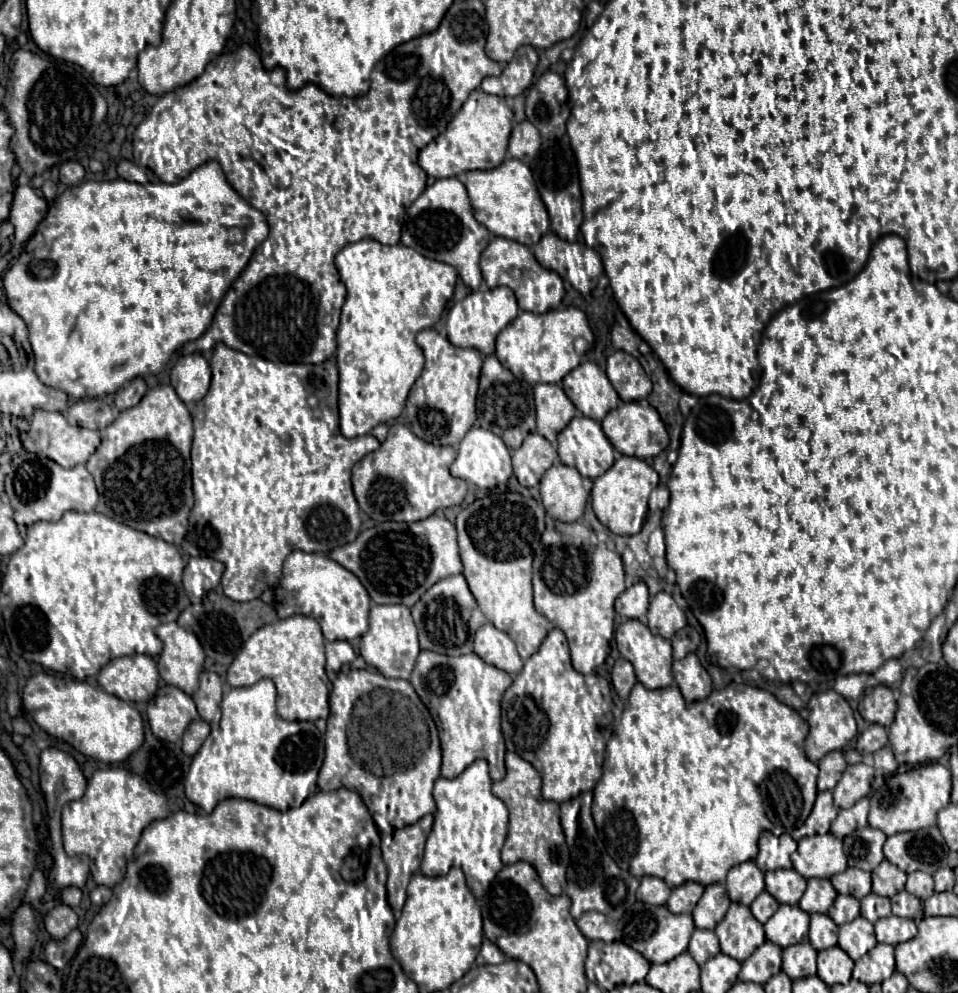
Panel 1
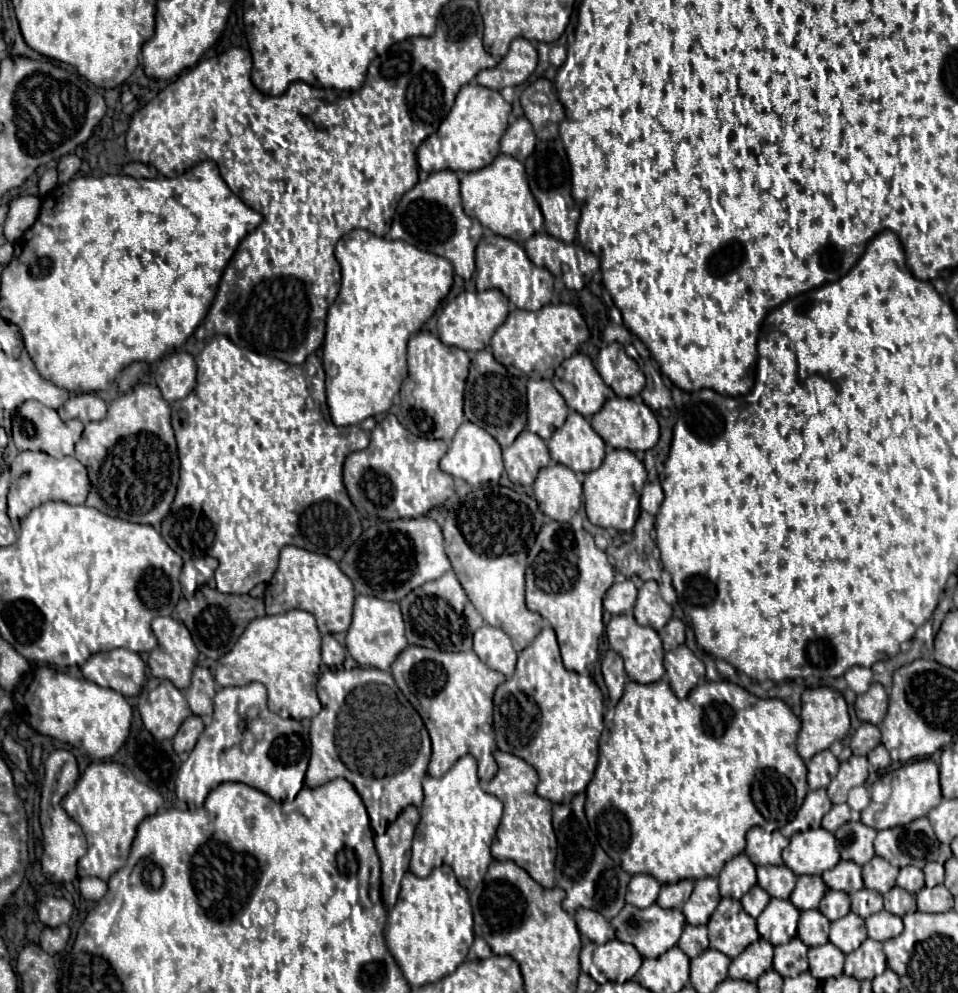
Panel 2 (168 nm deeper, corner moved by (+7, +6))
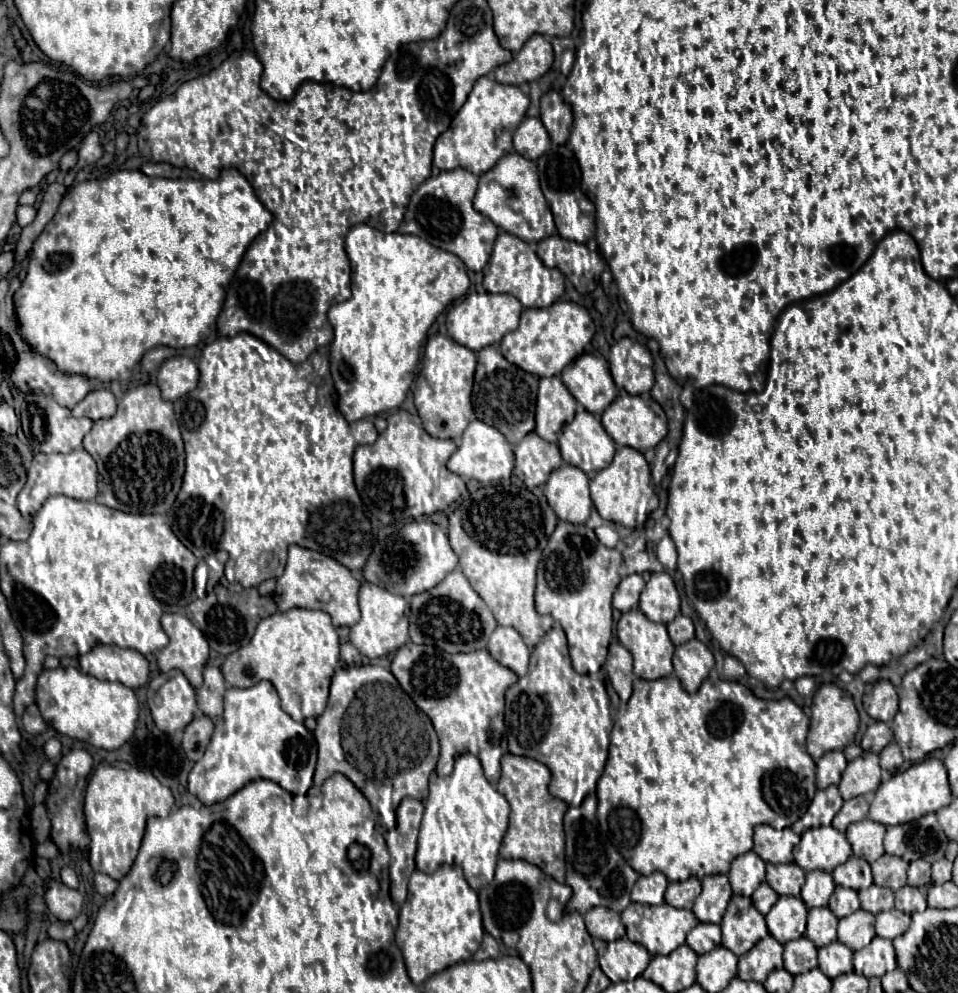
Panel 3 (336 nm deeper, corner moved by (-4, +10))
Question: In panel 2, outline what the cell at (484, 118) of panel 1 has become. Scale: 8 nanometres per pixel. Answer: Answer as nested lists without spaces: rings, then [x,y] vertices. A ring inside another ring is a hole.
[[[466,84],[456,96],[456,102],[450,114],[442,120],[438,132],[422,142],[416,152],[418,164],[424,172],[438,172],[438,170],[454,170],[454,172],[470,172],[488,166],[498,156],[500,138],[508,126],[510,104],[504,102],[500,92],[478,86]]]

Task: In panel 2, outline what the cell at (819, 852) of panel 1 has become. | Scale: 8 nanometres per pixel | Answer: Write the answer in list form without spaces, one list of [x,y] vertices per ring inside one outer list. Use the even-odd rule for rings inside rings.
[[[818,828],[798,832],[790,838],[788,848],[782,852],[784,864],[794,874],[822,874],[840,862],[836,838],[832,832]]]

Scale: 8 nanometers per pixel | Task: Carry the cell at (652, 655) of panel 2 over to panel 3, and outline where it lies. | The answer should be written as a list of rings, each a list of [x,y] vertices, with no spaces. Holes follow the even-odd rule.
[[[629,610],[617,622],[617,636],[619,636],[619,642],[633,656],[633,670],[635,670],[635,676],[637,678],[657,680],[657,678],[663,678],[663,676],[673,674],[671,658],[673,658],[675,646],[669,640],[669,634],[667,634],[665,624],[649,622],[649,618],[645,618],[645,614],[641,614],[641,610]]]

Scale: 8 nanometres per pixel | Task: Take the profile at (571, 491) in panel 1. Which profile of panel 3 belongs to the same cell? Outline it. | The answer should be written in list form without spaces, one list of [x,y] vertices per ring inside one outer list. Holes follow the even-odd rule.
[[[569,464],[553,470],[545,484],[545,498],[559,520],[573,524],[585,524],[593,508],[587,474]]]

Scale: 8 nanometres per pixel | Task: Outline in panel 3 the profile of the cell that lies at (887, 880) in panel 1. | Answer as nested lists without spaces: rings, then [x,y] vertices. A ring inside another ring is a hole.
[[[883,854],[879,860],[871,864],[873,870],[873,882],[877,886],[885,886],[891,890],[899,890],[907,884],[907,862],[903,862],[897,856]]]

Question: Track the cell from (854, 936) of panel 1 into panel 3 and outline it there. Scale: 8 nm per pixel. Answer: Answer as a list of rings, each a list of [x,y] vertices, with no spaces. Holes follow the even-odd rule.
[[[857,910],[841,918],[839,920],[839,942],[849,946],[851,950],[865,948],[875,936],[873,922],[875,922],[875,916],[865,910]]]

